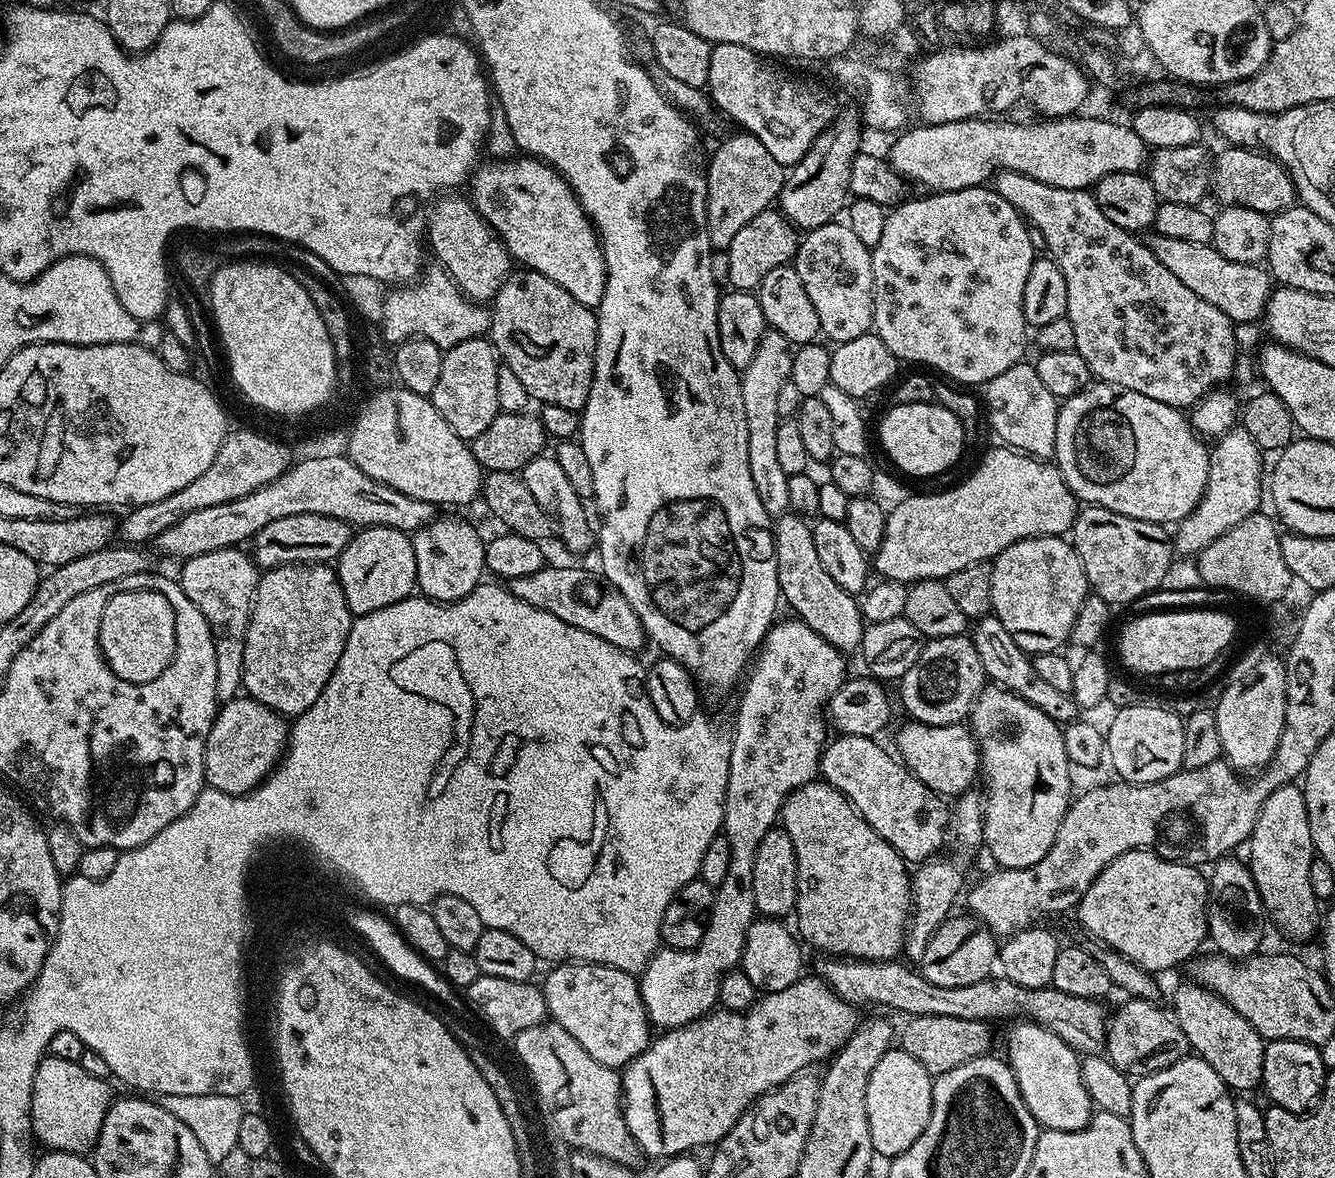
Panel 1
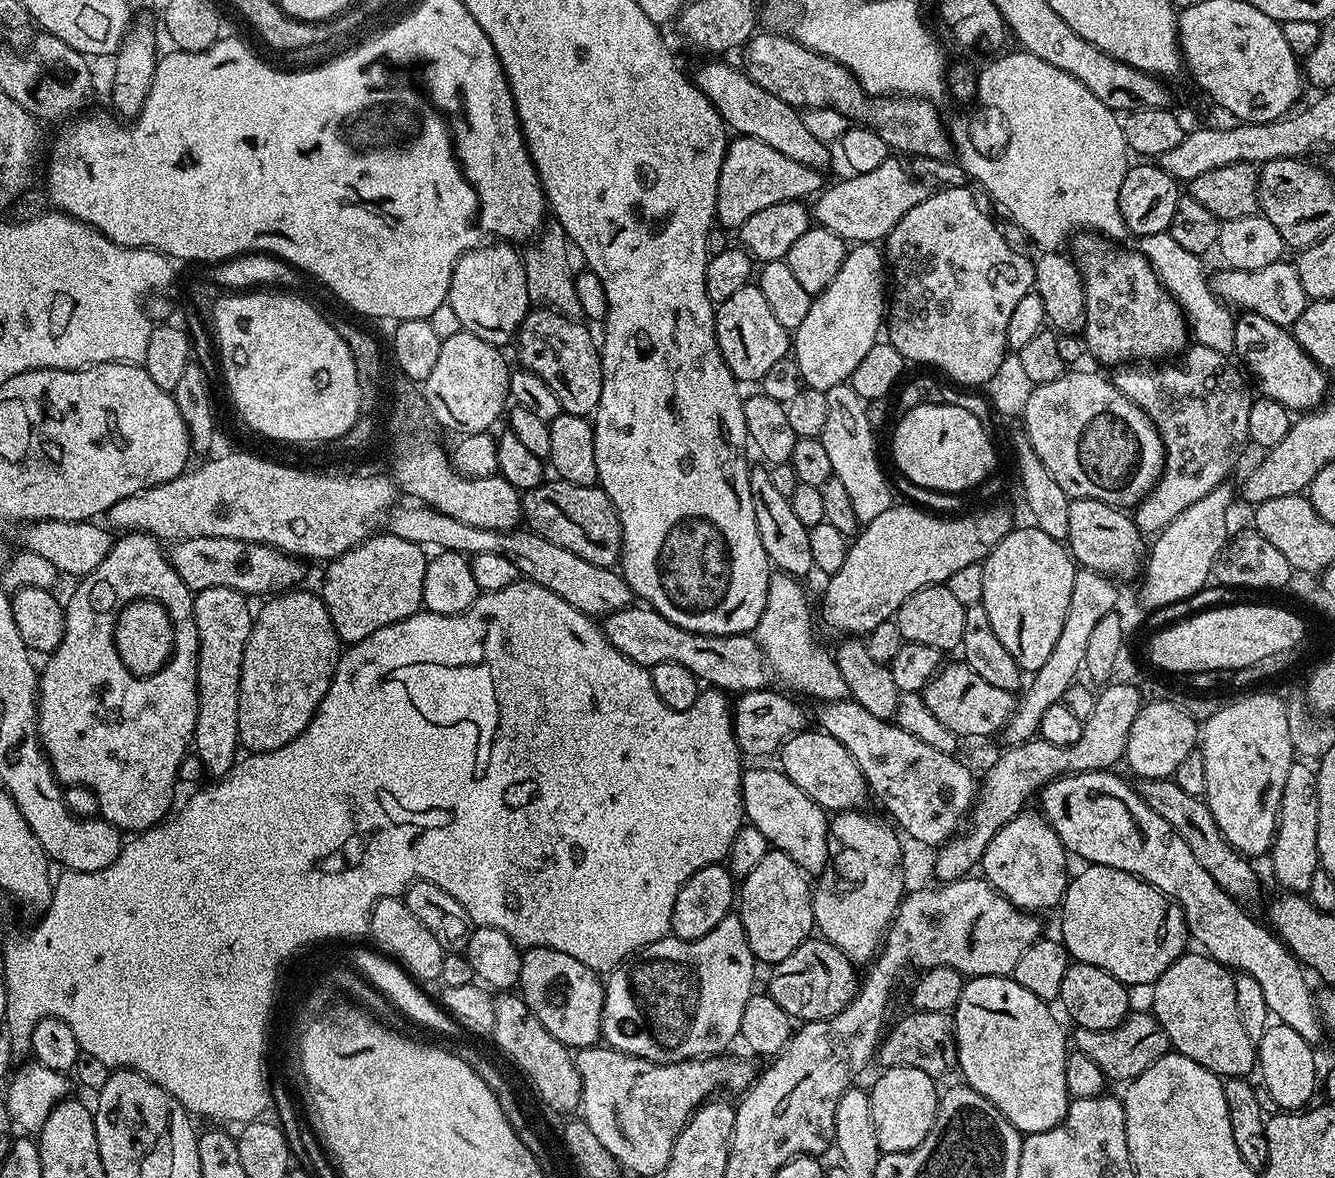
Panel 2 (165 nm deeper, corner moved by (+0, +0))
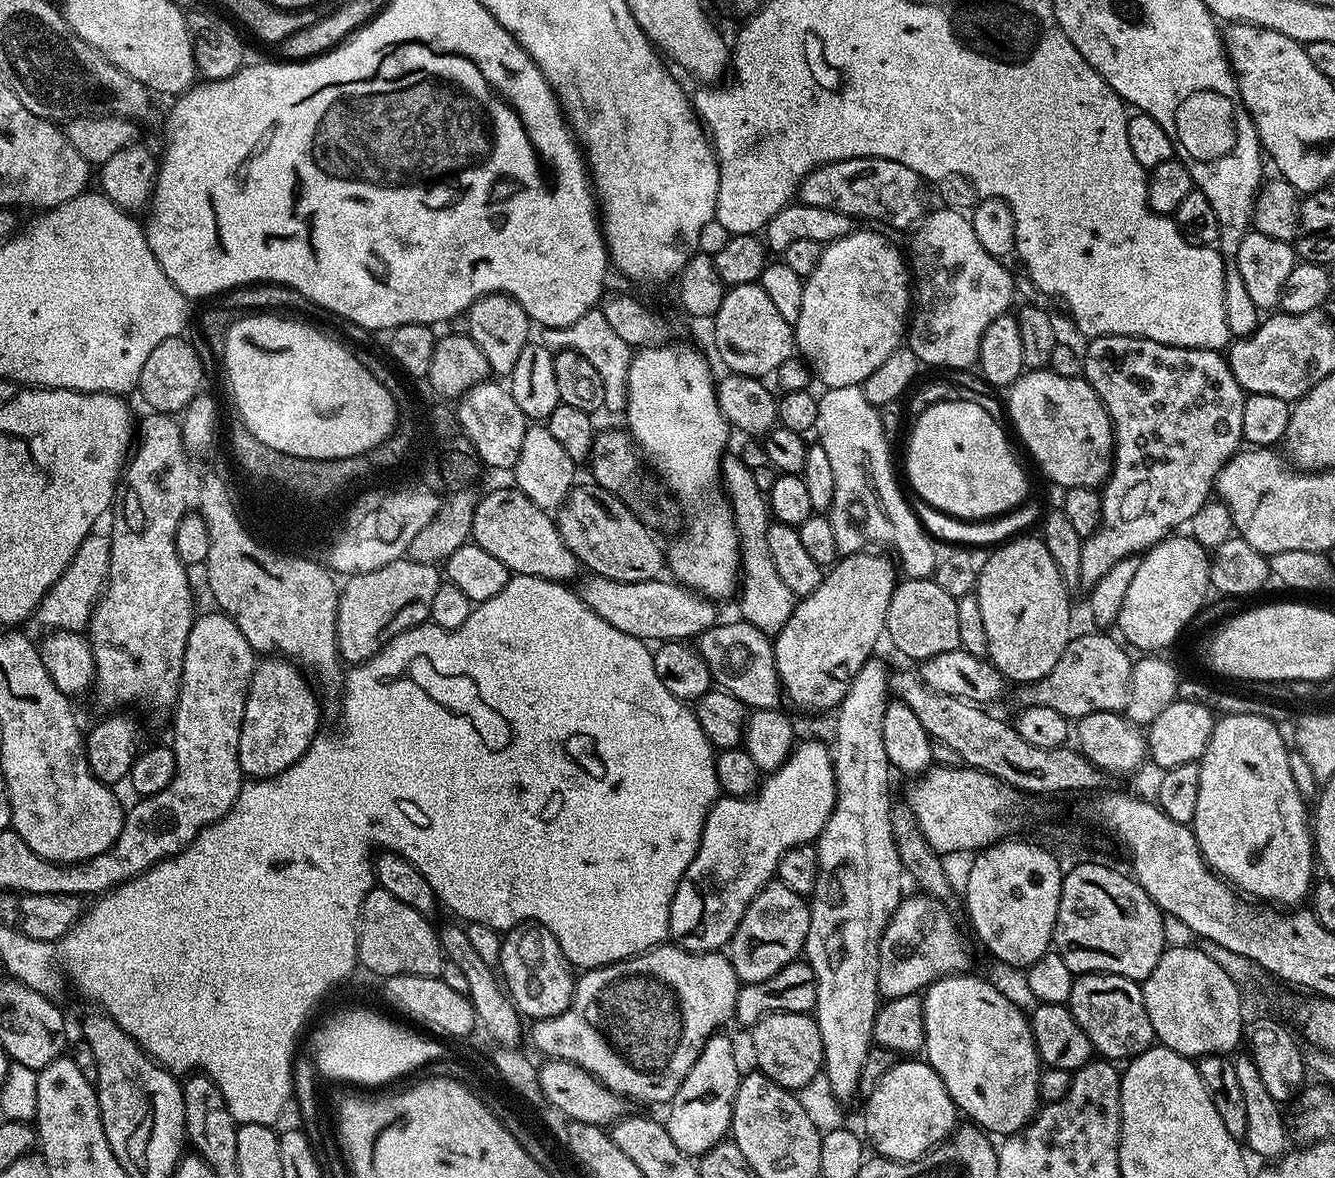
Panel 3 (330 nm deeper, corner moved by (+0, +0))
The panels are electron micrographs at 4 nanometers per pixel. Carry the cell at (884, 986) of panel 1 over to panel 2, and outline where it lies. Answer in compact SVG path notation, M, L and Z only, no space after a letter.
M807 938L797 946L792 953L784 961L778 961L774 964L774 967L771 969L772 977L768 980L768 988L766 988L767 995L774 998L774 1002L778 1002L778 1006L782 1006L782 1010L786 1010L786 1014L796 1022L807 1022L810 1020L825 1020L830 1018L834 1014L838 1014L840 1011L848 1005L848 1003L853 1000L858 991L858 976L856 980L856 971L858 971L857 965L850 959L846 954L842 954L842 950L838 946L834 946L829 942L829 940L823 938Z

